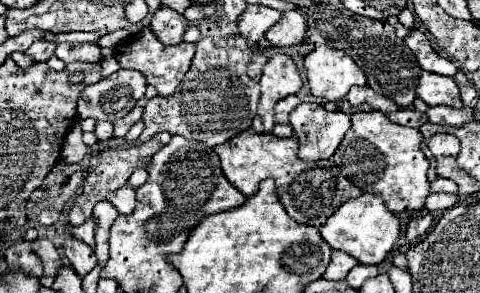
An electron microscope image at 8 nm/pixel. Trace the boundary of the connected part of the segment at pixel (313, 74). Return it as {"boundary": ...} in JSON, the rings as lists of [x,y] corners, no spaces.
{"boundary":[[[317,46],[305,56],[303,64],[311,94],[325,102],[337,102],[353,84],[363,86],[367,82],[363,70],[345,52],[327,46]]]}

